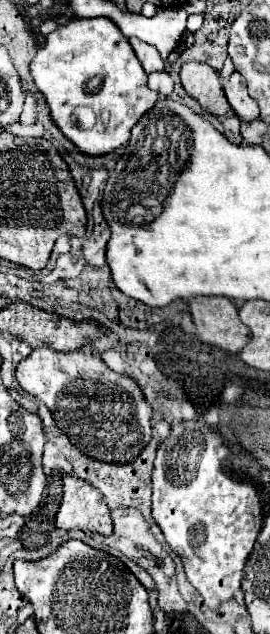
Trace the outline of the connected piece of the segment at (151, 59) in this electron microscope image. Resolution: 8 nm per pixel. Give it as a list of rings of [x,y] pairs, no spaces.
[[[129,38],[129,44],[133,46],[133,50],[135,50],[135,54],[137,54],[139,62],[141,62],[141,66],[145,68],[147,74],[163,70],[163,62],[161,62],[161,56],[159,56],[159,52],[157,52],[155,46],[149,46],[147,42],[141,42],[137,38]]]

